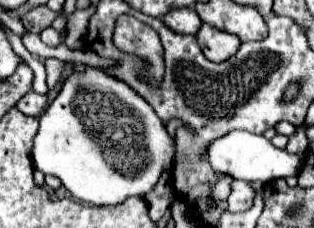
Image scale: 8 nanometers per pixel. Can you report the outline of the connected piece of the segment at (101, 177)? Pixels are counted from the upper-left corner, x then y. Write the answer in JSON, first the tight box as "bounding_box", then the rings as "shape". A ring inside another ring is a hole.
{"bounding_box":[31,67,175,205],"shape":[[[89,67],[85,73],[71,73],[71,75],[65,79],[61,93],[59,93],[57,99],[45,109],[45,113],[43,113],[41,119],[39,119],[39,129],[37,129],[37,135],[35,135],[35,139],[33,139],[33,149],[31,149],[33,165],[35,165],[37,171],[41,171],[41,173],[45,173],[45,175],[49,173],[49,175],[59,177],[59,179],[61,179],[61,185],[63,185],[75,199],[79,199],[79,201],[83,201],[83,203],[89,203],[89,205],[117,205],[117,203],[123,203],[127,197],[133,197],[133,195],[143,197],[145,193],[149,193],[149,191],[153,189],[153,185],[157,183],[157,179],[161,177],[161,173],[163,173],[163,171],[169,171],[169,169],[173,167],[173,155],[175,155],[175,143],[173,143],[173,139],[167,135],[165,125],[163,125],[161,119],[155,115],[155,111],[153,111],[135,91],[131,91],[125,83],[121,83],[119,79],[113,79],[113,77],[105,75],[101,69],[95,69],[95,67]],[[107,127],[115,127],[115,129],[109,131],[109,133],[113,133],[113,137],[107,137],[107,139],[105,139],[105,147],[103,147],[103,133],[105,133],[103,129],[107,129]],[[113,159],[127,159],[127,161],[125,161],[125,163],[127,163],[127,169],[125,169],[125,171],[123,171],[123,169],[117,169],[117,167],[113,165]],[[135,159],[137,159],[137,161],[143,161],[145,165],[139,167],[139,169],[135,169],[135,163],[137,163]]]}

